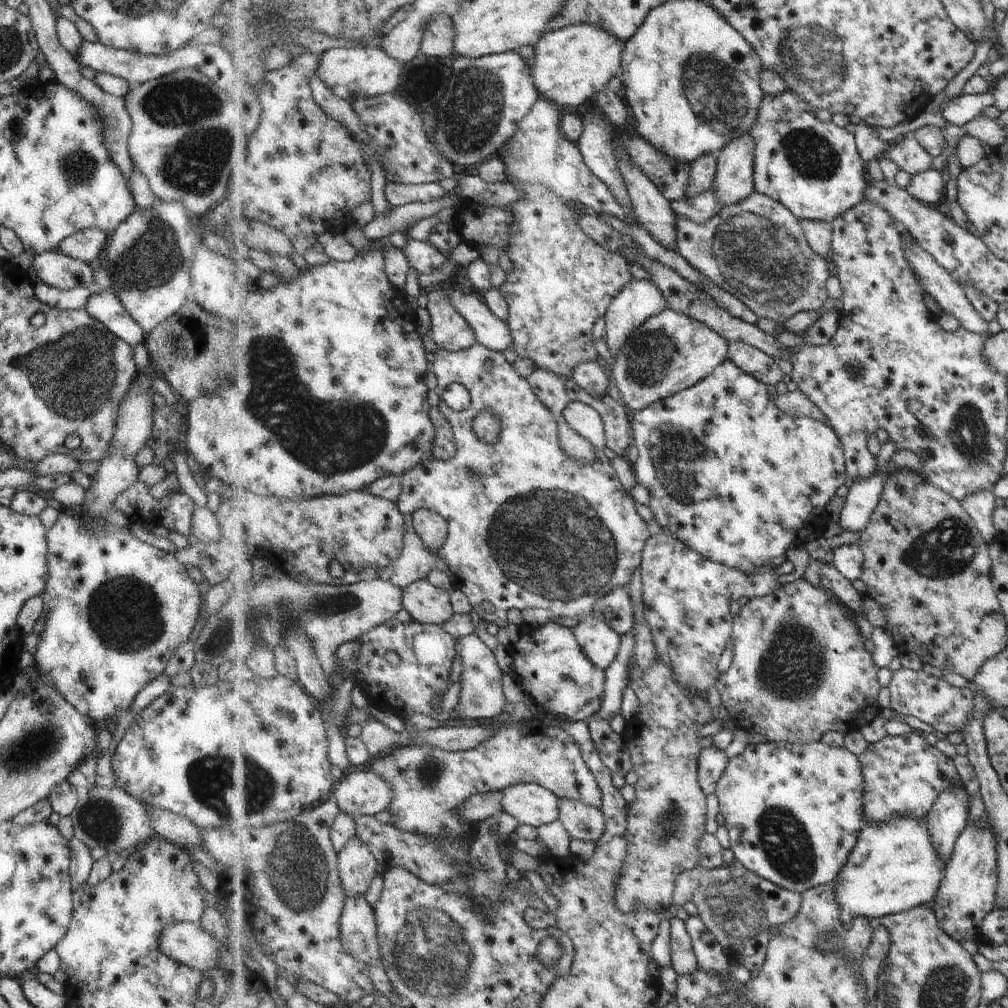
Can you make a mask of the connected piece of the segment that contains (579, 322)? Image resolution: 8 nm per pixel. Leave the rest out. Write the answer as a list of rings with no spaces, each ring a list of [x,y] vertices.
[[[517,182],[516,188],[525,194],[525,198],[509,205],[516,215],[516,225],[511,230],[513,238],[506,252],[513,266],[499,289],[510,309],[508,324],[513,336],[511,349],[518,357],[529,358],[536,369],[573,379],[573,370],[583,362],[601,361],[593,342],[593,326],[597,318],[608,314],[613,300],[634,280],[629,272],[629,261],[619,250],[601,247],[581,230],[579,218],[585,212],[573,210],[573,204],[578,202],[561,198],[547,184]]]

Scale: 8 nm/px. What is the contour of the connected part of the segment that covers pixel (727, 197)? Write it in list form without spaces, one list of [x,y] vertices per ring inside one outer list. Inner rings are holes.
[[[751,134],[733,138],[717,156],[717,176],[713,187],[723,207],[744,202],[756,192],[756,143]]]

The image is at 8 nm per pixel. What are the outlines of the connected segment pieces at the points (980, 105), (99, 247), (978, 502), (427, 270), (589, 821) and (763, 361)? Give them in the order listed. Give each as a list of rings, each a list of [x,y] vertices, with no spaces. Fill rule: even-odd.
[[[991,91],[981,95],[958,95],[947,102],[942,116],[949,123],[964,128],[991,106],[995,107],[995,96]]]
[[[95,228],[77,230],[69,236],[65,236],[57,244],[57,251],[65,256],[89,263],[102,253],[108,236],[109,234]]]
[[[981,490],[981,492],[969,494],[968,498],[961,500],[965,511],[973,518],[977,529],[988,544],[993,544],[999,534],[993,524],[993,512],[997,509],[995,499],[996,496],[991,490]]]
[[[405,235],[406,246],[402,252],[409,262],[410,267],[417,273],[433,274],[435,269],[443,268],[450,257],[443,255],[435,246],[428,241],[419,242]]]
[[[560,799],[560,822],[564,824],[572,840],[597,843],[606,832],[606,819],[596,807],[587,806],[581,800]]]
[[[730,342],[729,349],[728,360],[759,382],[774,385],[788,379],[777,366],[777,362],[764,351],[745,342]]]

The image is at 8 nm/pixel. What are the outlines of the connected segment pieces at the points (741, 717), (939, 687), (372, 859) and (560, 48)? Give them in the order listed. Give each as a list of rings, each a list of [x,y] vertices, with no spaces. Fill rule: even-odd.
[[[798,579],[793,583],[783,585],[779,592],[773,592],[773,594],[765,597],[750,599],[734,618],[732,663],[729,669],[724,674],[720,674],[720,678],[717,678],[716,688],[722,698],[723,708],[729,712],[739,729],[743,728],[748,734],[761,734],[761,736],[767,738],[768,742],[810,744],[811,742],[820,742],[823,734],[829,734],[829,732],[835,731],[845,735],[853,730],[859,731],[861,726],[871,724],[879,716],[879,712],[881,712],[879,702],[877,702],[877,696],[881,692],[881,684],[877,680],[879,668],[873,662],[871,653],[865,648],[865,638],[859,632],[855,620],[851,618],[844,604],[841,601],[837,602],[831,596],[832,594],[831,591],[824,590],[822,587],[815,588],[807,580]]]
[[[901,667],[893,672],[888,685],[890,708],[900,715],[910,715],[935,728],[945,735],[960,732],[973,716],[974,690],[971,685],[966,688],[955,688],[943,678],[929,676],[923,670],[915,671]]]
[[[355,836],[347,840],[345,848],[339,852],[340,876],[347,896],[363,896],[373,885],[377,877],[378,861],[369,846]]]
[[[573,24],[561,30],[549,31],[534,47],[535,58],[528,60],[533,68],[537,90],[542,98],[557,102],[564,110],[591,100],[599,90],[609,84],[611,78],[621,77],[627,44],[605,26],[597,24]]]

